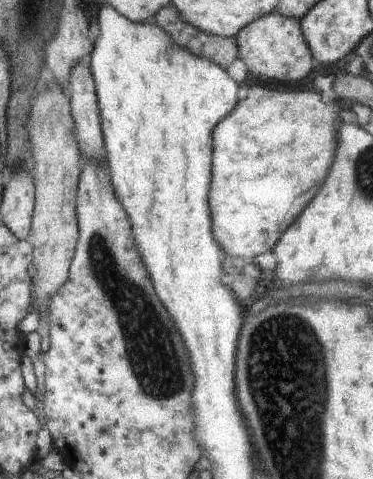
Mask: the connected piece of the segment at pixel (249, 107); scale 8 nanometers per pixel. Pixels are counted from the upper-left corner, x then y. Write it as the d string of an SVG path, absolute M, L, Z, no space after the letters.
M253 85L248 87L246 99L240 100L240 105L235 106L234 113L224 117L224 121L220 121L220 125L216 126L216 133L211 133L212 193L208 193L208 205L212 205L211 229L216 229L216 241L220 241L219 246L224 250L224 253L244 258L250 262L256 255L273 251L274 243L278 243L282 233L286 232L288 227L298 220L299 213L322 185L328 170L332 167L337 146L337 127L342 119L338 116L341 109L337 106L336 101L325 104L316 91L278 91L278 89L267 89L261 85Z

